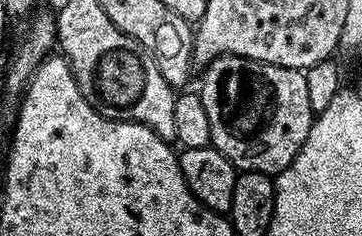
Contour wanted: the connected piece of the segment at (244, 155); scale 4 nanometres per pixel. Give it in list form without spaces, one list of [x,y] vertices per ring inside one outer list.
[[[217,57],[204,66],[199,92],[207,120],[211,123],[210,146],[221,152],[238,171],[281,173],[301,153],[303,143],[313,126],[314,111],[307,95],[307,79],[300,69],[288,69],[246,57]]]

